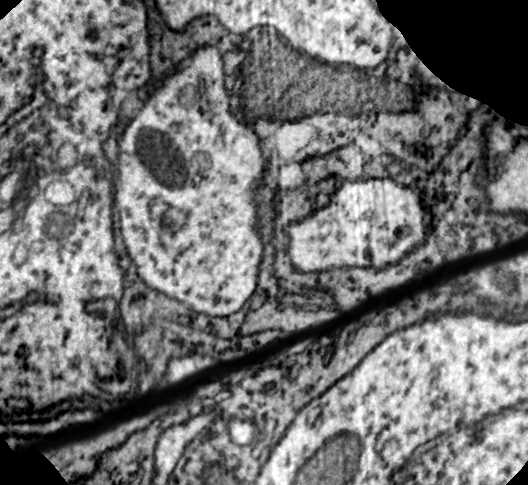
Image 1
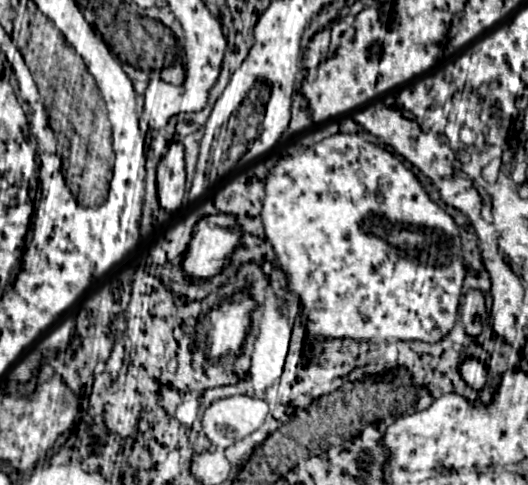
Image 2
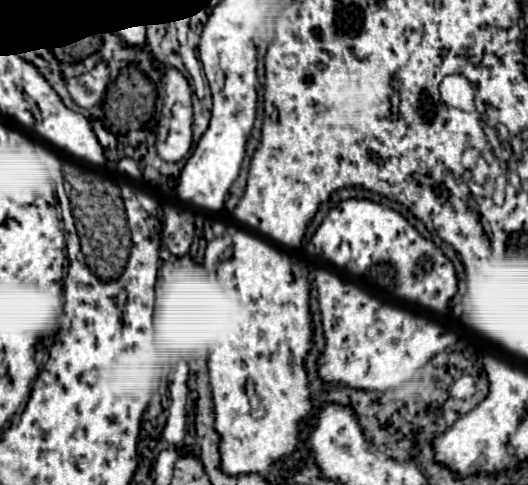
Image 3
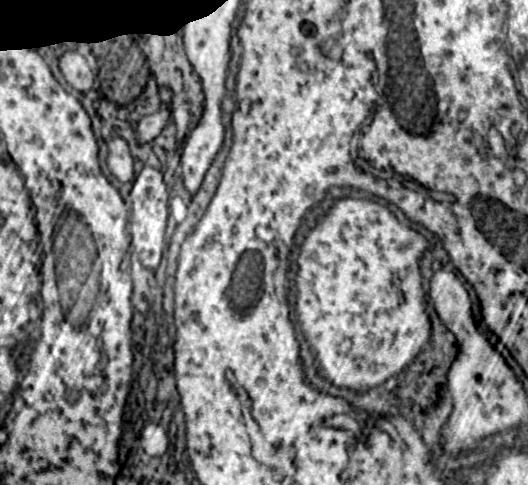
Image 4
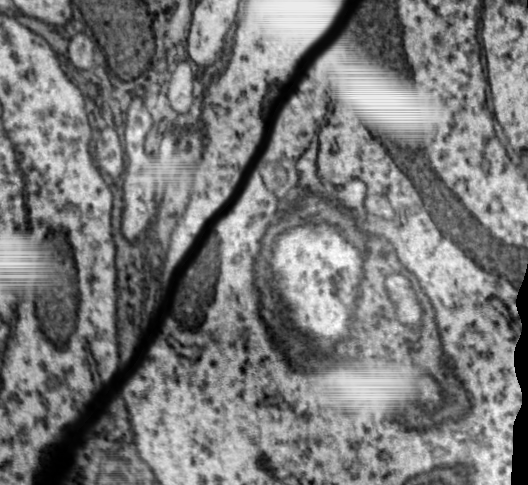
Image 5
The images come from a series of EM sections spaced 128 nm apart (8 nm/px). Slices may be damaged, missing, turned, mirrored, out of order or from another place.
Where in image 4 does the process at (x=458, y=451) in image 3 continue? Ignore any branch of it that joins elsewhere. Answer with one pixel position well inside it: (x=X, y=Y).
(x=488, y=400)

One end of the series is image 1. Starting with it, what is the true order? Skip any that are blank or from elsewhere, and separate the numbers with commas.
1, 2, 3, 4, 5

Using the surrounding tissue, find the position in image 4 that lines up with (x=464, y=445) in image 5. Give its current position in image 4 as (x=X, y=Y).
(x=516, y=439)

